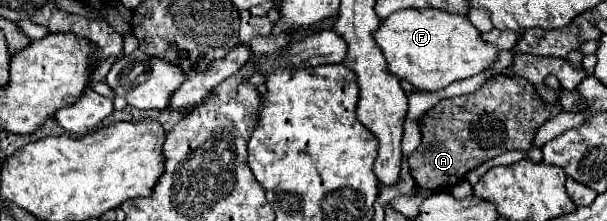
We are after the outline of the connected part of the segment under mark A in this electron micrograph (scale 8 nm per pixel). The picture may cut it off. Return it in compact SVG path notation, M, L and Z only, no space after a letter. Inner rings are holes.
M491 77L479 91L465 97L441 99L423 115L419 123L423 133L421 145L407 157L411 177L419 189L449 191L469 171L507 151L525 151L525 159L541 163L543 155L533 139L537 129L557 113L561 113L559 105L543 101L527 79Z

